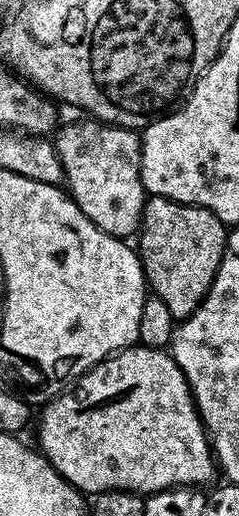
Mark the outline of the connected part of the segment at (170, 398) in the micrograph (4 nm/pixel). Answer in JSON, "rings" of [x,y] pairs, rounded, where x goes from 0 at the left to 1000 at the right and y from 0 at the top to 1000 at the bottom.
{"rings":[[[552,671],[544,674],[515,674],[498,682],[481,684],[477,690],[448,692],[444,698],[431,700],[427,705],[397,705],[381,711],[377,721],[360,721],[356,727],[343,729],[331,736],[314,738],[305,750],[276,758],[259,760],[251,767],[226,767],[213,775],[201,775],[192,783],[176,785],[167,802],[155,806],[155,822],[163,814],[163,860],[159,866],[172,870],[184,884],[192,884],[197,893],[205,893],[218,903],[238,909],[264,924],[289,932],[305,944],[326,946],[335,955],[368,957],[364,953],[381,953],[377,957],[410,957],[423,953],[561,953],[569,957],[644,957],[657,953],[695,953],[707,946],[774,946],[787,942],[854,942],[849,938],[866,938],[879,934],[895,922],[908,922],[908,901],[900,895],[900,878],[883,872],[883,857],[866,849],[866,833],[849,826],[849,812],[833,808],[828,795],[816,793],[816,779],[799,771],[799,752],[782,744],[782,734],[774,733],[766,721],[741,709],[741,702],[715,690],[711,680],[674,676],[674,674],[603,674],[594,671]]]}

